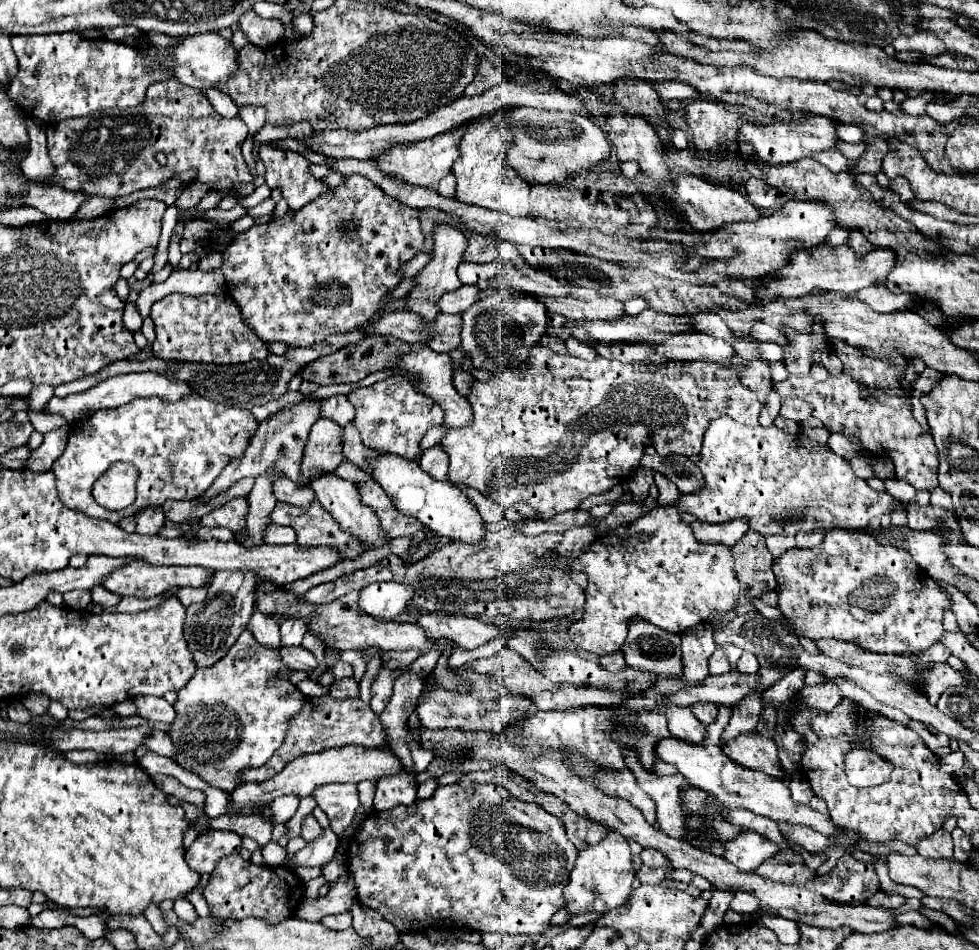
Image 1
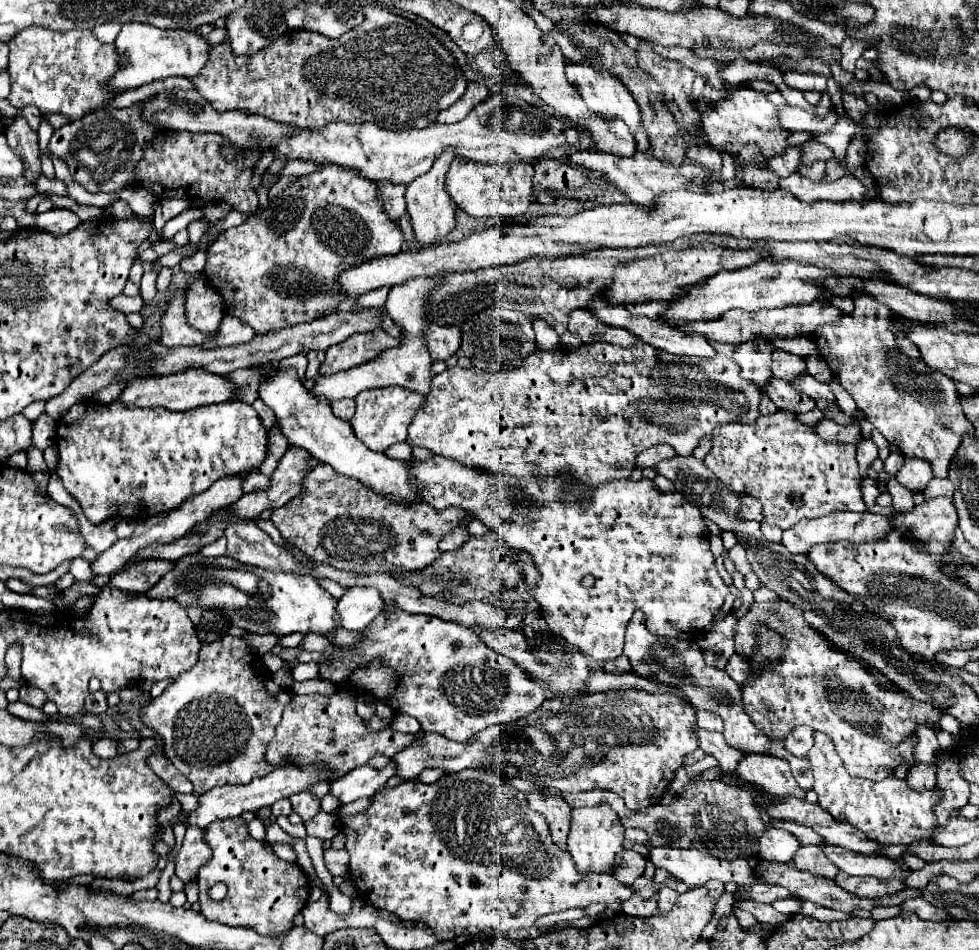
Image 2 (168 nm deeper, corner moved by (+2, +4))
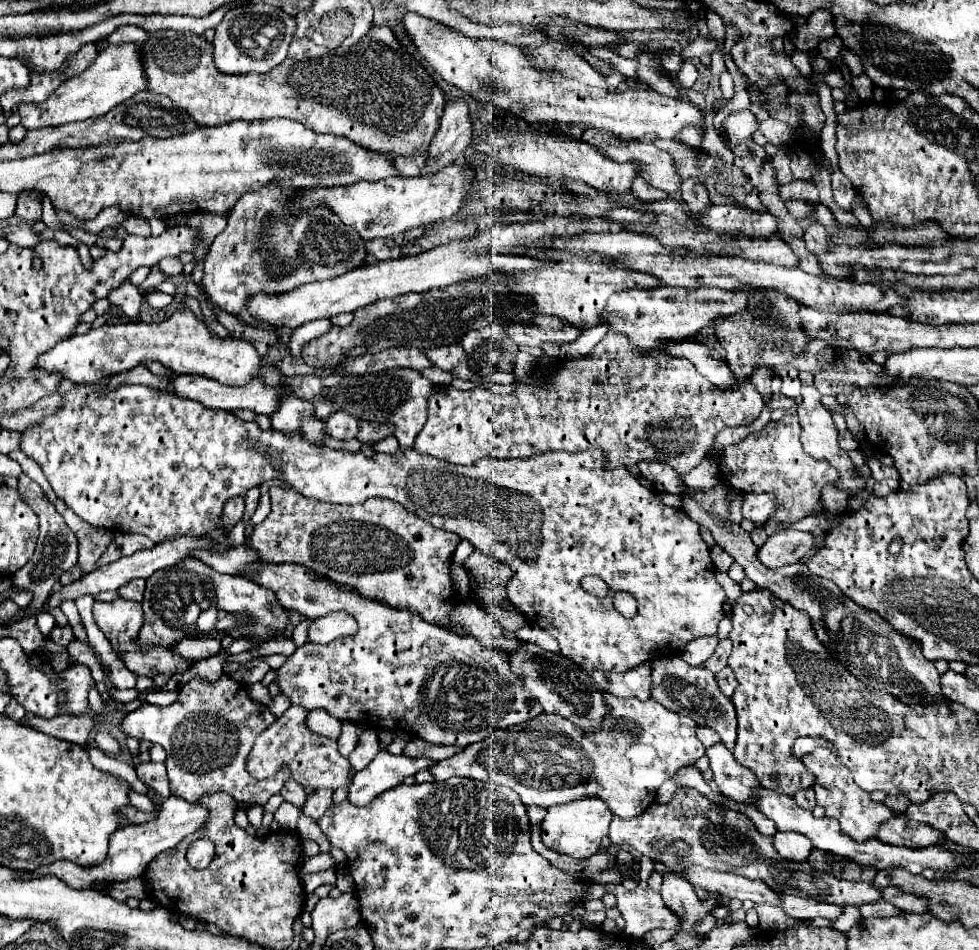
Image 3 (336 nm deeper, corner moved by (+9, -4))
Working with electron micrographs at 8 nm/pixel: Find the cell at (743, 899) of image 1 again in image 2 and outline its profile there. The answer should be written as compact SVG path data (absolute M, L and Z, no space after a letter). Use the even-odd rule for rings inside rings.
M762 883L762 885L754 885L754 889L740 889L736 891L736 901L760 901L760 903L772 903L776 899L796 899L796 901L804 901L802 897L790 893L788 889L780 887L780 885L768 885L768 883Z

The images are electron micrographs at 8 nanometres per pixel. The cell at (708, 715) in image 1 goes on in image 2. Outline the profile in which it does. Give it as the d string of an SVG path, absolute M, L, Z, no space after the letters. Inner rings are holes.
M696 711L698 725L706 731L722 731L722 719L710 711Z

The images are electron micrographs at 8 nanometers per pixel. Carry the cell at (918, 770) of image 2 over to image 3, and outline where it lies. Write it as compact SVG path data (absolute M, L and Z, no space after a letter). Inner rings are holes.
M889 795L889 797L885 799L885 805L891 807L891 809L895 809L897 813L903 813L909 803L911 803L911 801L907 801L907 797L903 797L903 795Z

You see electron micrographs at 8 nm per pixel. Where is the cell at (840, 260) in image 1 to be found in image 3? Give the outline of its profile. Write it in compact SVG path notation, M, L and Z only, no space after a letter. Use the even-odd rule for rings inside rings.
M655 287L655 289L631 289L617 293L611 299L611 311L603 315L609 329L625 333L643 351L655 347L655 339L689 339L703 327L715 323L719 317L731 317L747 309L748 293L721 289L683 289L683 287Z

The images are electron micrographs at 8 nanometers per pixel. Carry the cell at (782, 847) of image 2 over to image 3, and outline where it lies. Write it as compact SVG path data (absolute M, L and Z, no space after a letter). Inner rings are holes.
M791 831L791 833L775 833L773 847L775 847L775 851L783 859L799 863L799 861L805 861L807 859L807 855L813 849L813 843L807 837Z

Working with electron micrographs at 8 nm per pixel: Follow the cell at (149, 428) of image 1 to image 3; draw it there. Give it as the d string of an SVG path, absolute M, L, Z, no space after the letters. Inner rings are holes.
M103 379L103 381L95 383L95 385L77 385L75 389L65 393L65 407L61 411L57 411L55 415L43 419L39 425L27 429L23 433L23 439L21 439L21 451L25 451L27 457L33 457L41 465L41 469L43 469L47 481L51 483L55 495L59 499L63 499L65 505L75 511L75 515L79 515L83 521L87 521L93 527L105 527L105 529L111 529L115 533L141 533L141 535L147 535L149 539L153 539L155 543L163 541L167 537L173 537L173 535L203 535L203 533L211 533L215 529L215 521L217 521L219 513L223 511L223 505L225 505L225 501L229 497L245 495L251 487L263 485L265 481L271 481L271 479L285 479L301 495L313 497L313 499L319 499L319 501L327 501L327 503L349 503L349 505L353 505L353 503L363 503L369 497L385 497L385 499L397 501L399 505L403 505L405 509L409 509L411 513L415 513L423 521L435 525L437 529L445 529L445 531L457 533L461 539L469 539L473 543L473 547L479 549L481 553L493 555L499 561L507 563L511 567L511 571L513 571L513 579L507 585L507 595L509 595L511 605L515 609L519 609L527 617L527 621L539 625L551 637L555 637L563 657L567 657L573 663L581 665L589 673L597 671L597 669L599 671L629 671L629 669L637 667L643 661L653 661L653 659L659 659L659 657L673 657L691 639L703 637L703 635L715 635L717 633L717 623L725 617L725 613L723 613L725 591L715 581L713 561L711 561L711 555L709 555L709 547L707 547L707 543L703 541L703 537L699 533L699 525L693 523L681 509L665 505L657 497L657 493L653 489L641 487L639 481L633 477L633 473L629 473L625 467L617 467L617 469L605 471L603 469L605 455L601 451L597 451L597 449L587 449L587 451L579 451L579 453L565 453L565 451L541 453L541 455L529 457L529 459L491 459L491 457L485 457L485 459L481 459L479 463L475 463L471 467L453 465L449 461L441 461L441 459L435 459L431 455L421 455L415 449L397 451L393 455L375 453L373 457L365 457L361 451L359 453L343 453L343 451L335 451L335 449L329 449L329 447L311 445L309 441L301 439L299 433L293 433L291 437L285 437L283 433L279 433L275 429L261 431L255 423L241 421L233 413L205 409L197 401L191 401L191 399L185 401L185 399L181 399L177 395L171 397L171 393L149 389L149 387L143 387L143 385L123 385L117 391L111 391L111 393L103 395L101 389L107 385L107 381L109 379ZM585 575L601 577L609 587L607 597L597 599L595 595L585 593L581 589L581 585L579 585L579 581ZM617 591L627 591L637 599L639 611L637 611L637 615L633 619L625 619L613 607L613 595Z

